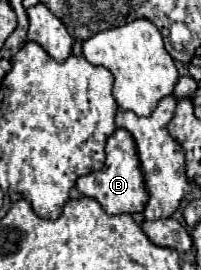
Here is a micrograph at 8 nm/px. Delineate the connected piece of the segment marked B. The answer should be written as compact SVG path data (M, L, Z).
M115 129L115 133L107 139L105 151L107 151L105 165L95 173L79 177L75 181L75 187L83 195L97 199L107 213L115 215L115 213L143 211L143 205L147 203L147 191L143 189L143 175L139 169L139 157L131 133L127 133L127 129Z

